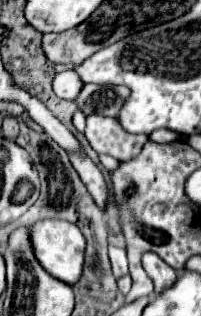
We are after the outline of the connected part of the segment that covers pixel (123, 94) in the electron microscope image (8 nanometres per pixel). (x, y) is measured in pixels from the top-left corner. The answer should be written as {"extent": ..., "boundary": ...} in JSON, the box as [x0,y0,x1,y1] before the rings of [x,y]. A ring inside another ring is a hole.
{"extent":[76,84,130,116],"boundary":[[[86,84],[76,98],[78,108],[88,114],[100,116],[118,116],[124,102],[130,96],[130,88],[126,86],[100,86],[100,84]]]}

